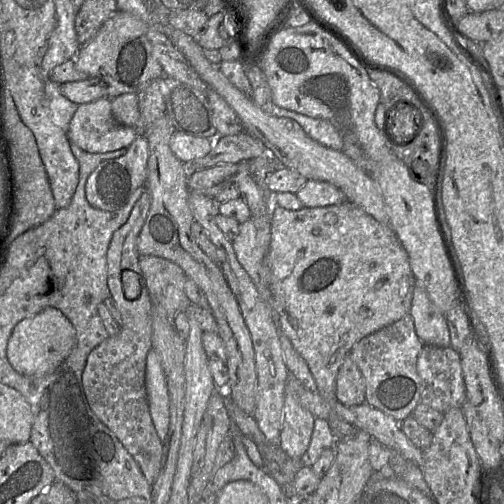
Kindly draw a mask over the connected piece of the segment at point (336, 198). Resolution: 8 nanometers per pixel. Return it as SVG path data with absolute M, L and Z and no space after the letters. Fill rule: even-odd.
M308 180L296 195L308 208L340 205L347 200L337 186L318 180Z

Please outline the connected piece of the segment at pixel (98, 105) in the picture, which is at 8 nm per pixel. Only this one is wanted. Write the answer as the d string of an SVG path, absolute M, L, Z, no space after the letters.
M111 99L80 104L68 128L70 144L89 153L106 153L128 148L138 130L120 124L112 114Z

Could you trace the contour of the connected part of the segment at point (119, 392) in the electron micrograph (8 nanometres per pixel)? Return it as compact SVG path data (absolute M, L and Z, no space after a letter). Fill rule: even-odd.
M145 190L134 206L127 222L116 230L107 251L107 282L111 297L121 313L121 330L117 336L110 336L91 351L82 375L84 392L90 408L97 418L105 424L134 457L144 476L153 484L161 469L163 441L154 426L147 400L145 375L146 362L152 348L153 304L139 265L138 238L146 221L151 204L151 195Z

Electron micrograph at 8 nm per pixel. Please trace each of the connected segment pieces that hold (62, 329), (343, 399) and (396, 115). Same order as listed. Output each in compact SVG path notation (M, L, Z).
M46 308L14 327L7 343L6 357L15 372L41 377L52 373L70 355L75 345L76 331L71 322L59 310Z
M349 353L337 374L336 398L345 406L356 406L365 403L365 380Z
M398 103L388 112L386 133L393 144L411 143L422 129L422 115L411 103Z

